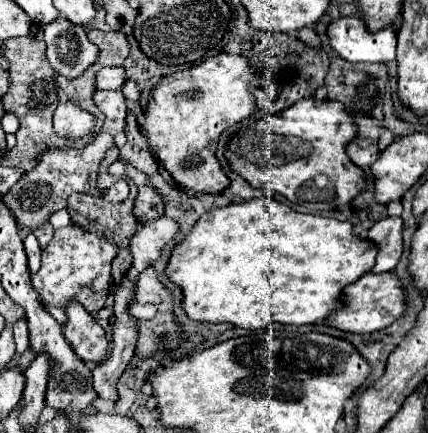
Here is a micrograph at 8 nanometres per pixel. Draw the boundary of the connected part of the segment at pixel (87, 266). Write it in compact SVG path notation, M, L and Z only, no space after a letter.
M76 225L58 229L42 253L42 267L32 277L32 285L46 303L54 303L64 309L68 301L76 299L90 315L94 315L104 307L104 301L110 295L110 263L116 251L118 249L114 243L106 241L100 235L86 233Z

